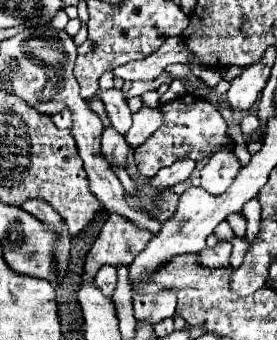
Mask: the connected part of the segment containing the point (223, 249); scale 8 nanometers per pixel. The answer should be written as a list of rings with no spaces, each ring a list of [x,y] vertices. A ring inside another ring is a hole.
[[[221,242],[215,248],[205,248],[199,252],[199,264],[207,266],[207,268],[227,266],[229,264],[229,252],[231,252],[229,242]]]

